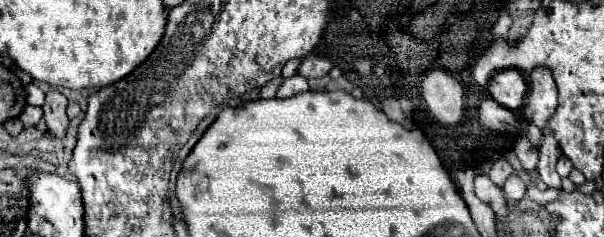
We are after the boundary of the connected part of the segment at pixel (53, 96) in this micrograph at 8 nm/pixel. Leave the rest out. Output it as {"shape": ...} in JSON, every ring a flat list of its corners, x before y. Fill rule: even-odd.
{"shape":[[50,89,46,93,46,103,42,109,44,109,48,133,54,139,62,139,66,135,66,129,70,123,68,115,66,115,66,105,68,105,68,99,58,89]]}

